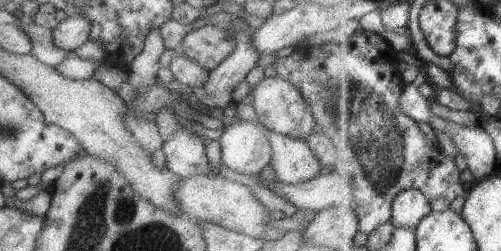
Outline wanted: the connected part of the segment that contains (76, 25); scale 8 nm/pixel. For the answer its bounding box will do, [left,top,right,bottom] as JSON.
[50,16,90,54]

